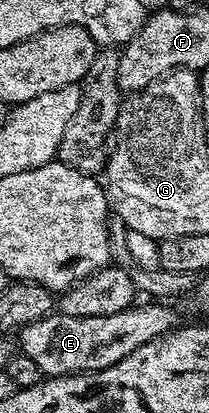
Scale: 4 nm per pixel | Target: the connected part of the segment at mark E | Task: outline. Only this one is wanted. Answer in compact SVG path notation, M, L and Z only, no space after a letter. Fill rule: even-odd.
M165 302L138 303L132 308L124 308L119 314L75 318L50 314L20 329L20 351L39 366L42 377L67 376L78 372L101 372L115 366L127 358L139 346L164 336L178 327L177 316Z

